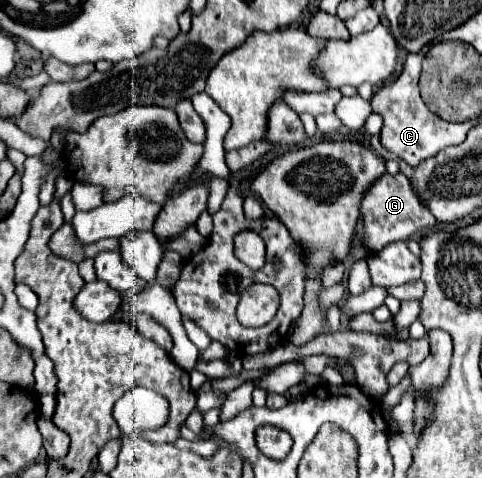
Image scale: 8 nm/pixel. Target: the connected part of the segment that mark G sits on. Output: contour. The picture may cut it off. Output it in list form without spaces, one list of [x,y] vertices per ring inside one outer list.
[[[398,173],[398,175],[382,175],[370,189],[368,195],[364,195],[362,203],[362,217],[364,217],[364,243],[366,247],[376,253],[384,245],[392,241],[404,241],[408,237],[414,237],[414,233],[422,233],[426,227],[434,225],[436,219],[432,213],[416,199],[414,191],[410,191],[408,179]]]

